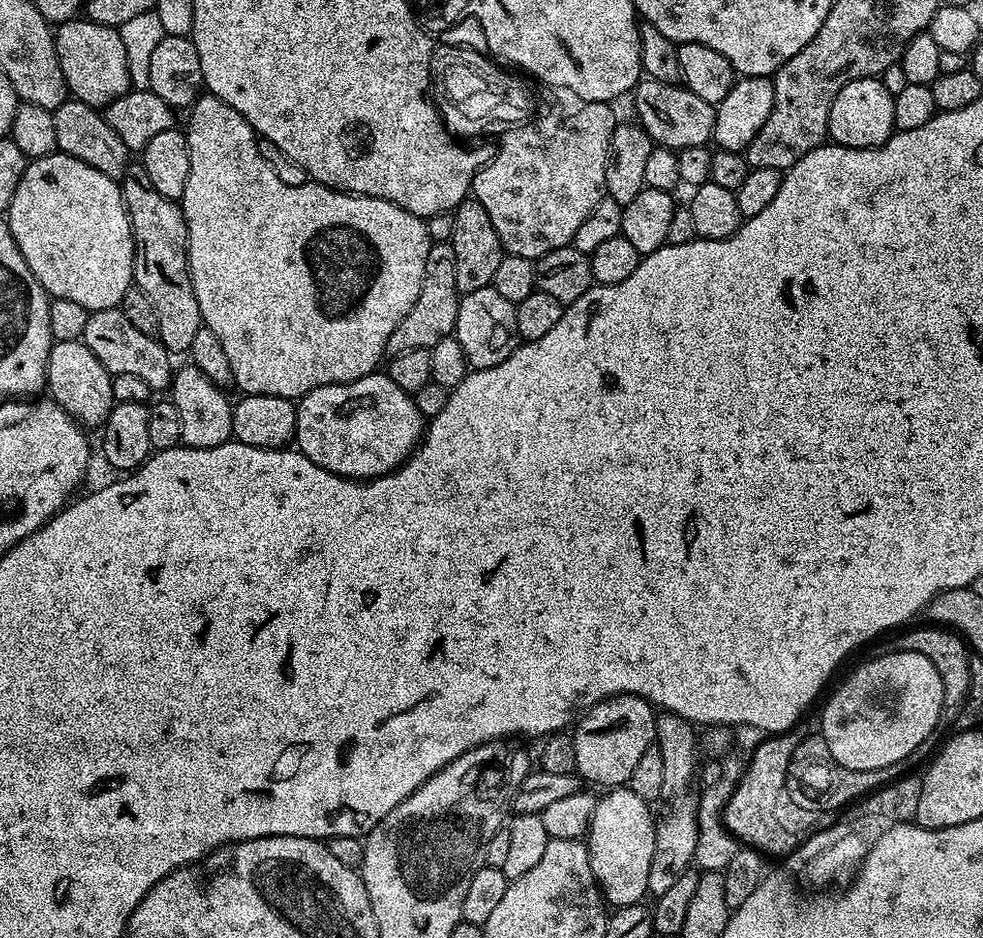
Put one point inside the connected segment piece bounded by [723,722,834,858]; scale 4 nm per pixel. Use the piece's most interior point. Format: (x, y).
(760, 814)

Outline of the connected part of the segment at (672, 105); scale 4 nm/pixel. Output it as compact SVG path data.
M641 79L640 83L634 89L636 96L636 116L640 127L648 131L648 136L659 147L679 150L689 148L690 146L705 146L712 140L712 131L714 130L714 118L716 110L710 102L702 102L698 94L694 94L689 88L680 84L667 84L657 80Z

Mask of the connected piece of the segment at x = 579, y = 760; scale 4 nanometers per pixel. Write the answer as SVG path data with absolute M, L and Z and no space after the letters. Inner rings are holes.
M611 696L610 699L595 704L577 719L571 733L576 772L587 783L589 780L592 784L605 784L603 787L608 790L627 785L642 754L653 747L657 717L653 705L641 696Z

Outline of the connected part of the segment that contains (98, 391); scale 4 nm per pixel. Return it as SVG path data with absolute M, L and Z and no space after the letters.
M83 339L71 340L70 342L55 341L48 355L48 375L46 377L46 392L51 399L56 401L58 406L62 406L62 410L66 410L66 414L70 414L72 419L81 426L89 426L88 424L103 425L108 415L112 413L112 378L111 372L106 370L106 366L102 366L102 362L98 362L98 358L94 358L90 346L84 344Z

